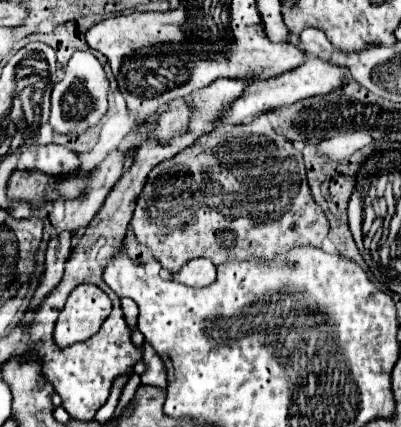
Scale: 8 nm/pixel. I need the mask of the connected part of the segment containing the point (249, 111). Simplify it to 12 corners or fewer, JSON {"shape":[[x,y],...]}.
{"shape":[[318,58],[264,82],[220,116],[242,124],[262,112],[328,94],[348,76]]}

